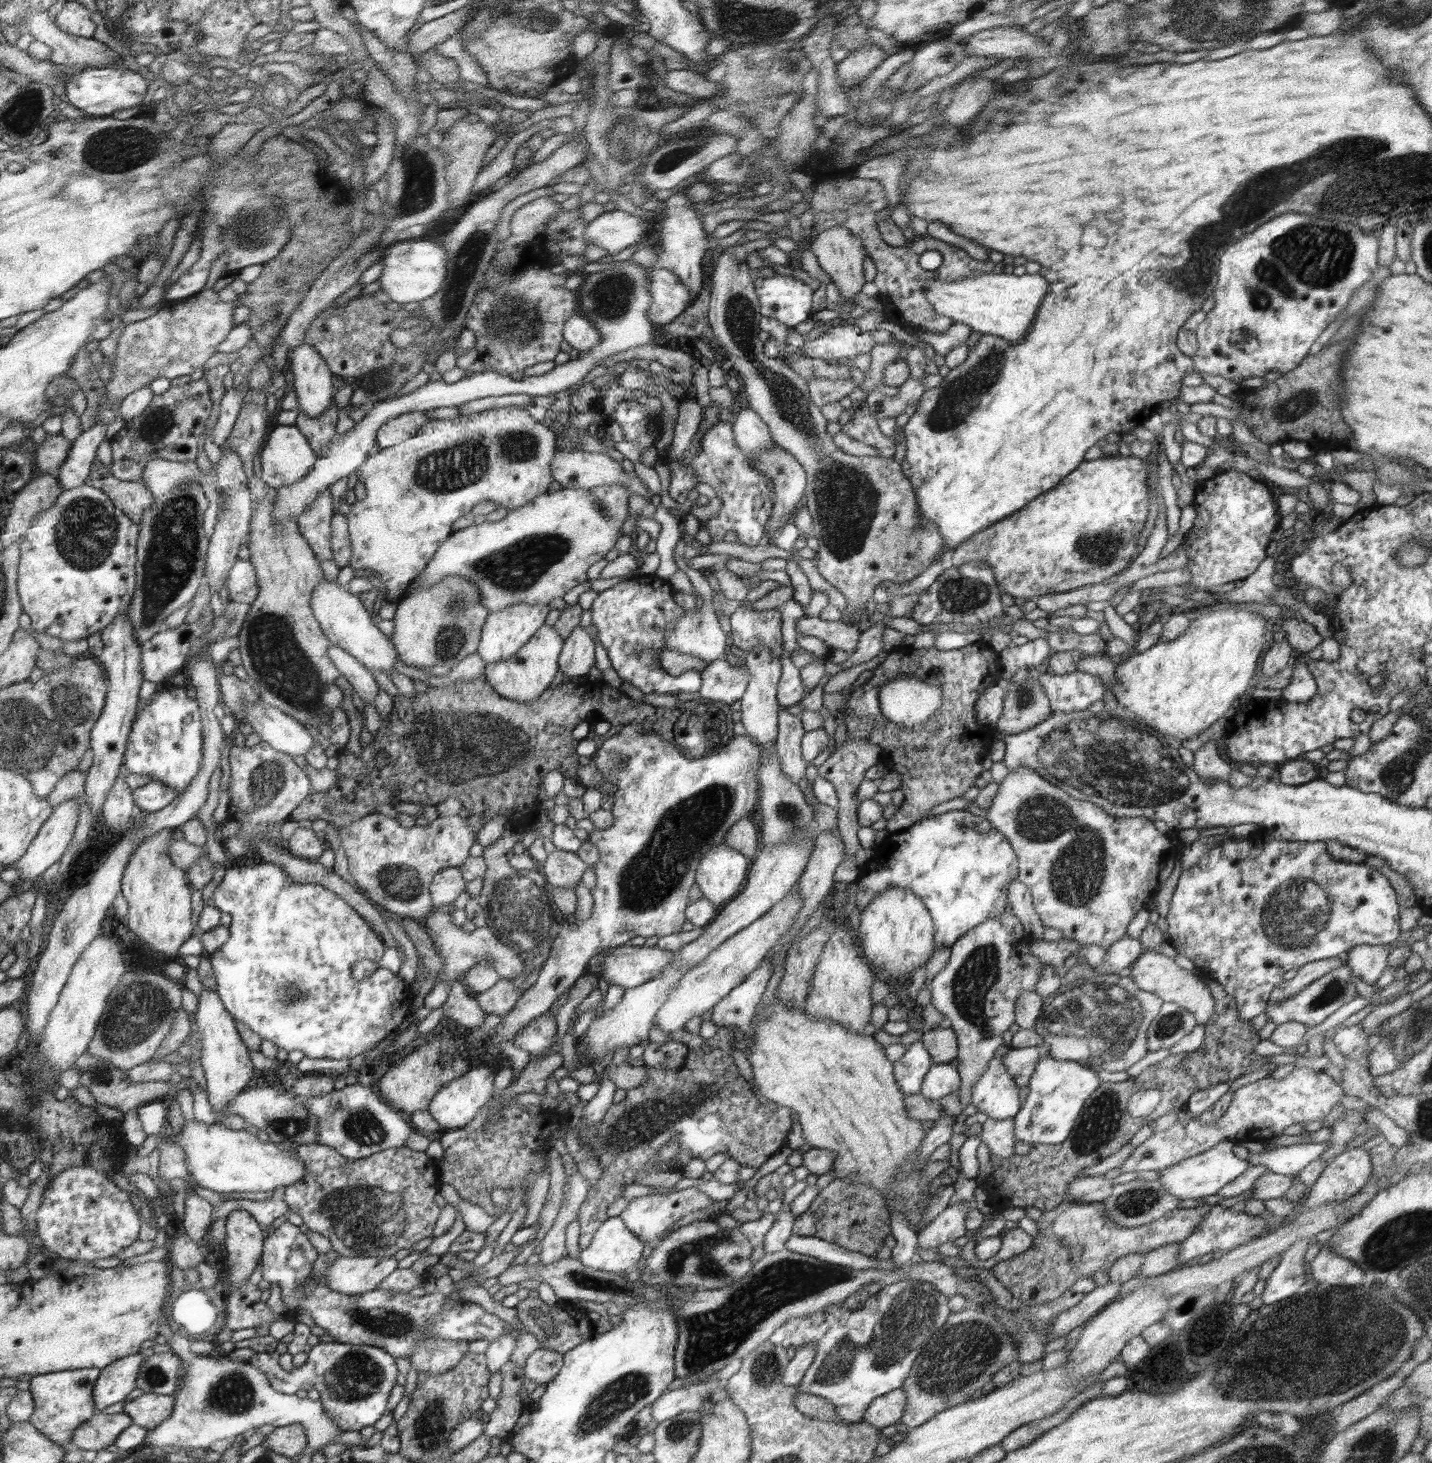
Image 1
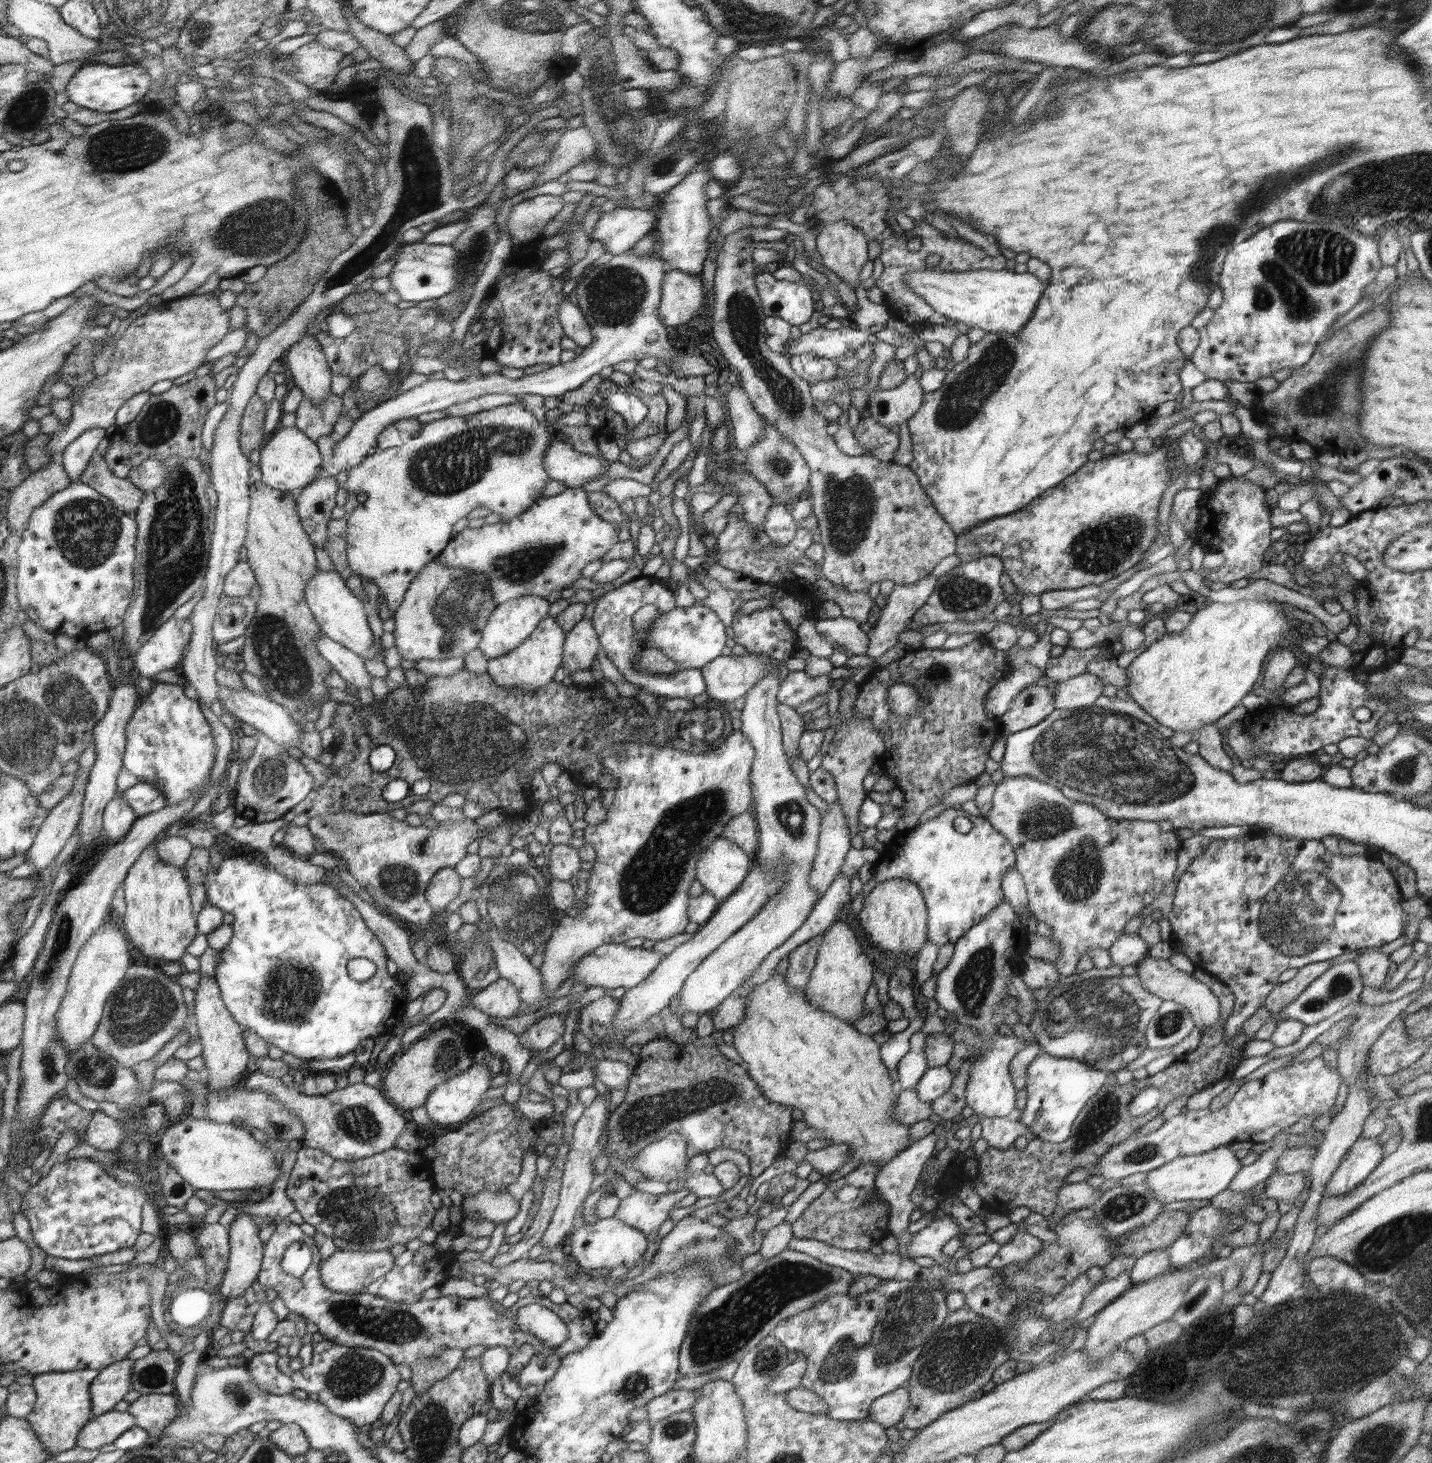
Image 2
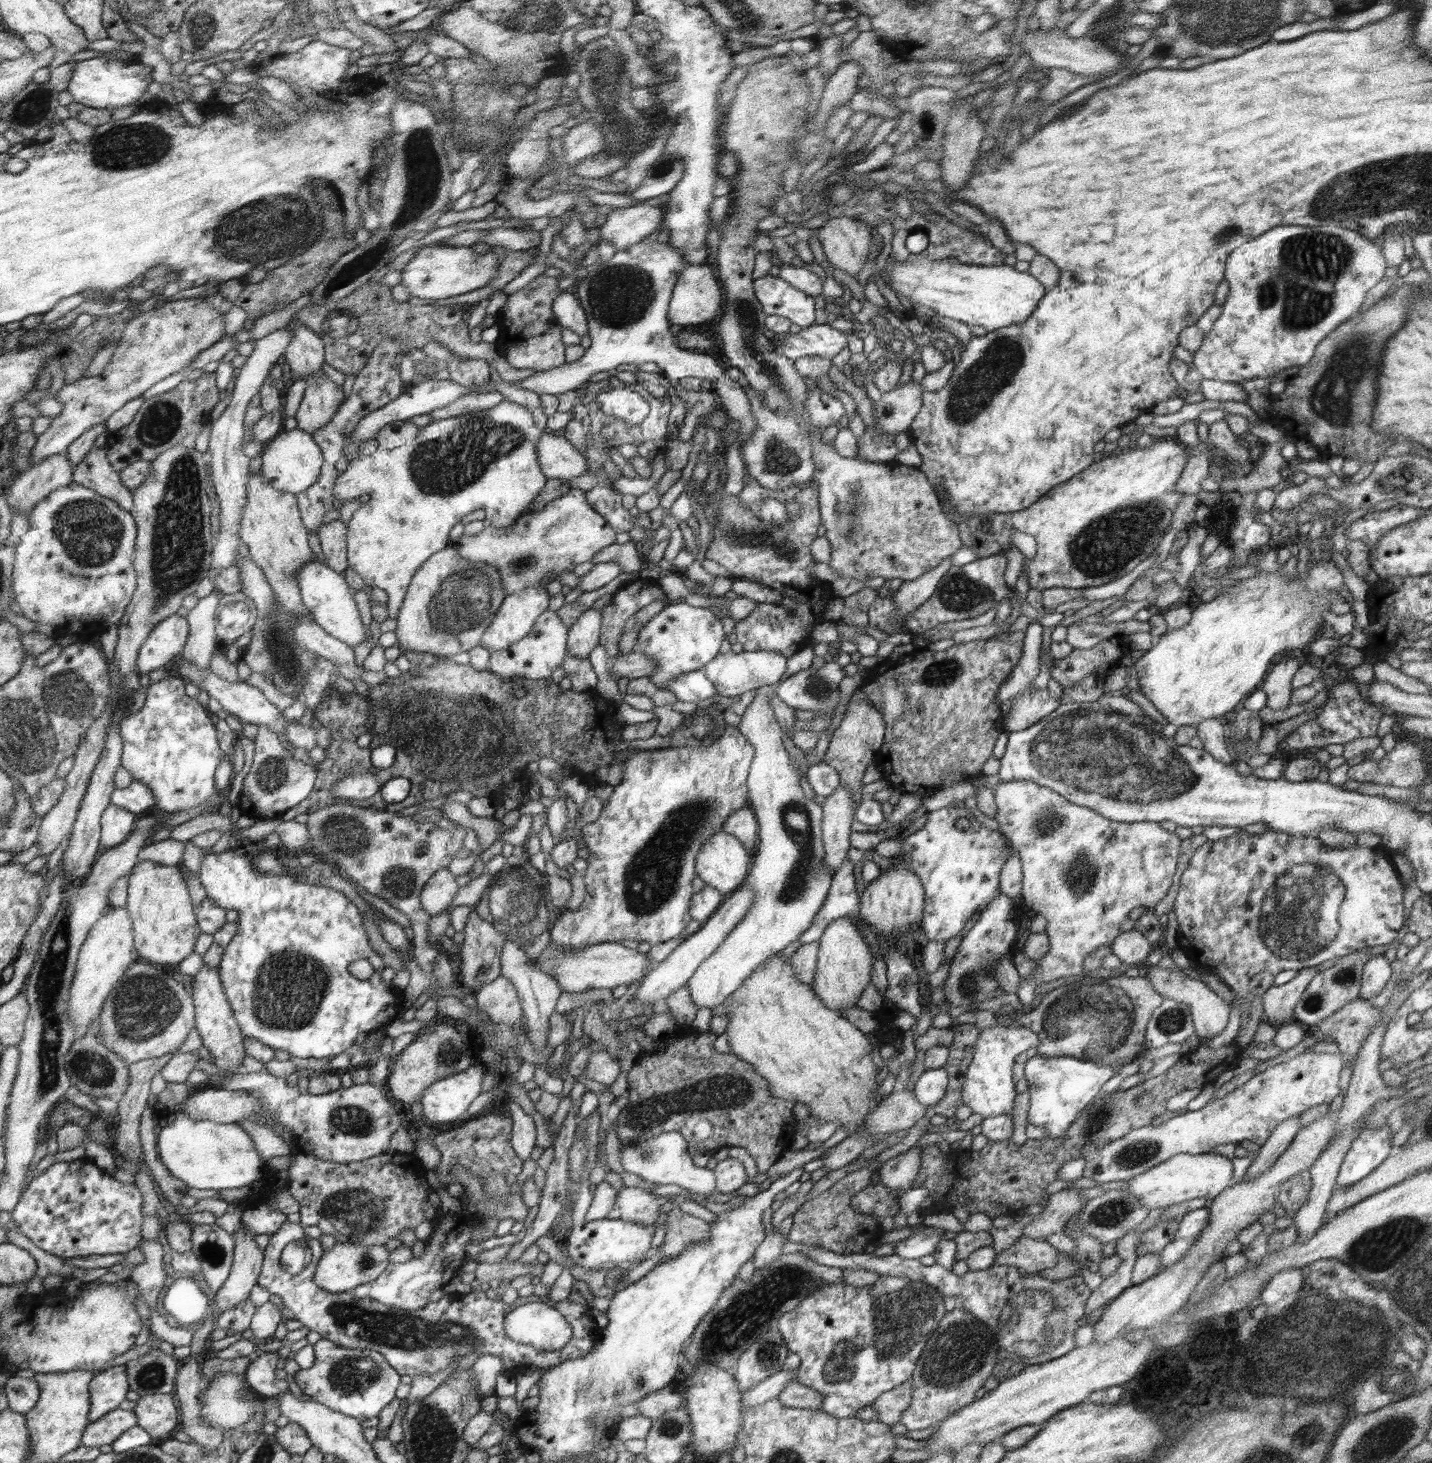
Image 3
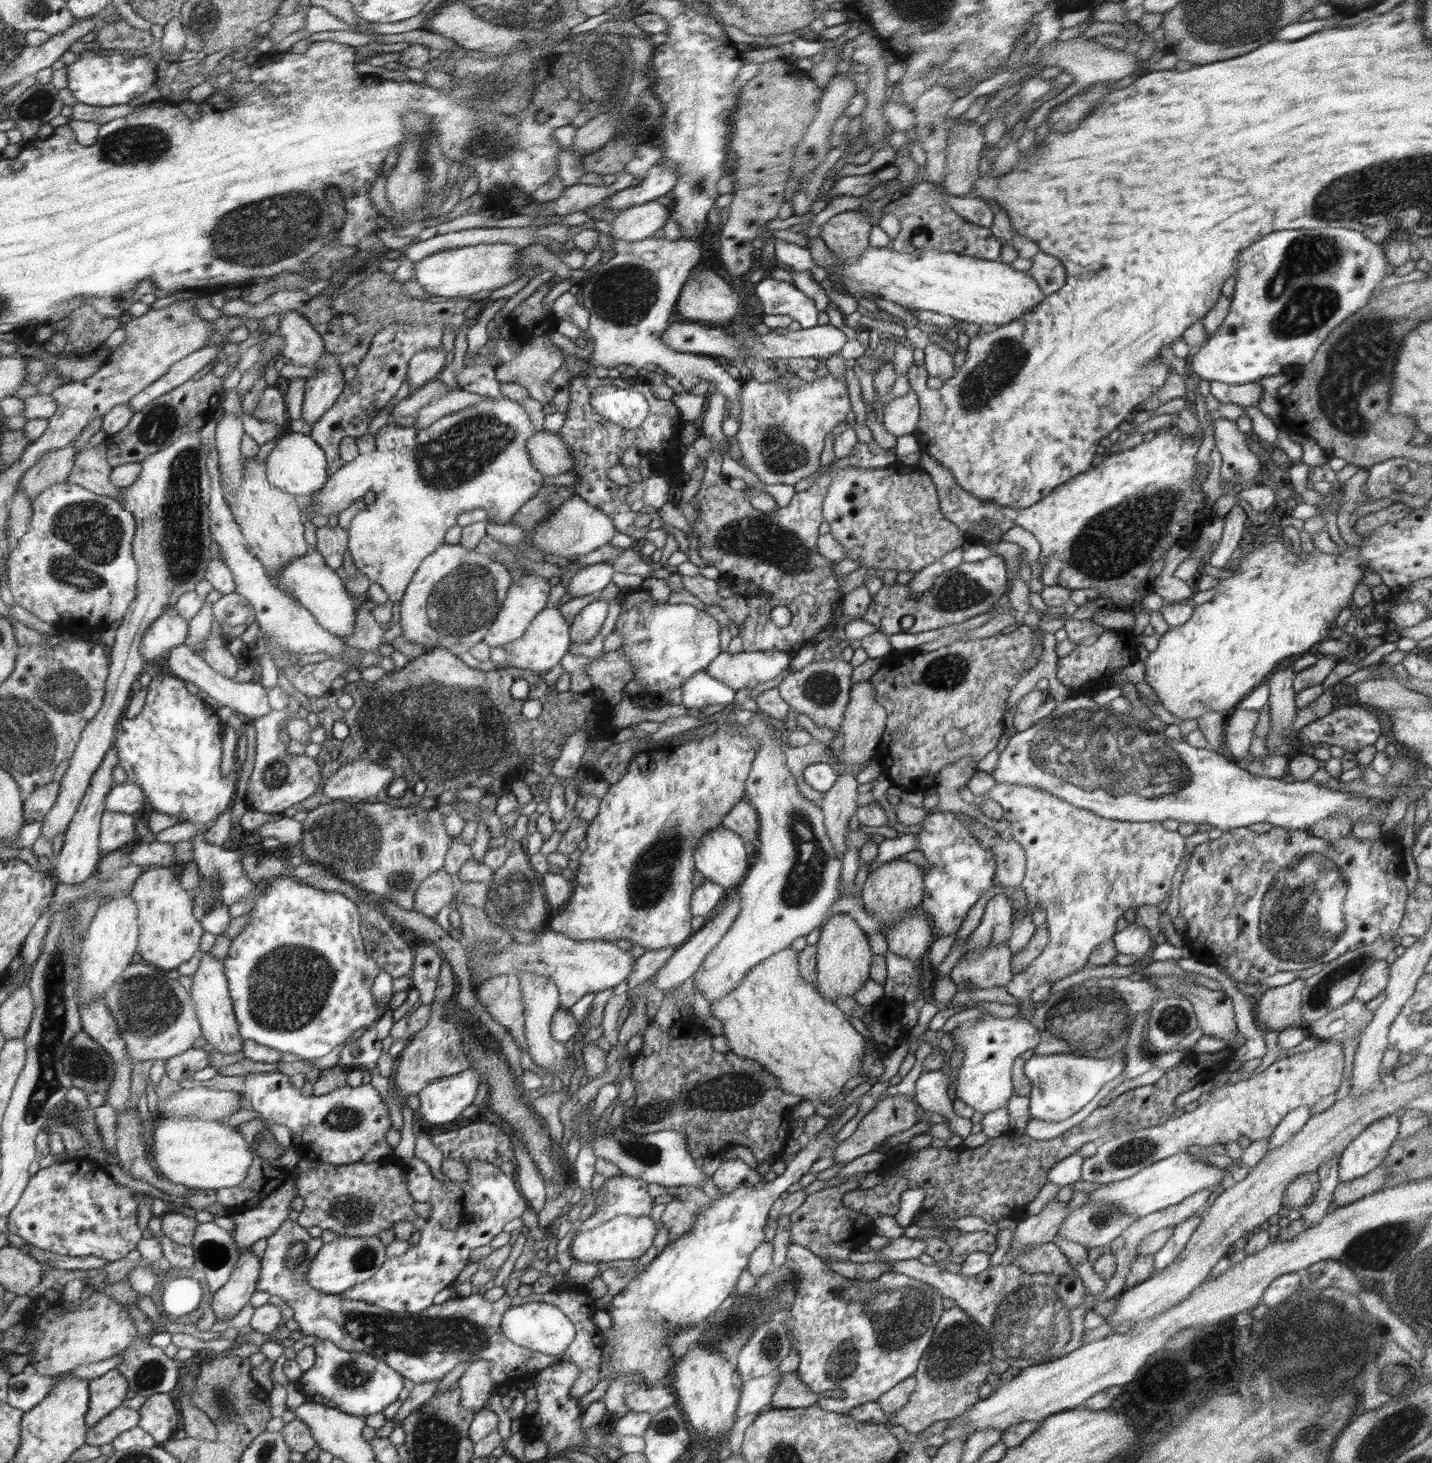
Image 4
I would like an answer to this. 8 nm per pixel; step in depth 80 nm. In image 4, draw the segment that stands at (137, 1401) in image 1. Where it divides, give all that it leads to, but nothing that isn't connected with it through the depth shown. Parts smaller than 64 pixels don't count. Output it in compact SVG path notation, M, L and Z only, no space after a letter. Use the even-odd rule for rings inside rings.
M169 1393L147 1396L138 1412L141 1415L138 1427L151 1434L158 1446L166 1441L170 1442L170 1436L178 1428L180 1418Z

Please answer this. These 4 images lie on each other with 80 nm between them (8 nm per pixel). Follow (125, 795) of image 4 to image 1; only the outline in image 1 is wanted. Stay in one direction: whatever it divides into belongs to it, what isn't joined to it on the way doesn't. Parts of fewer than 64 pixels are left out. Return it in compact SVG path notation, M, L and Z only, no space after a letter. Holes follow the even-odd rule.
M154 780L133 790L135 803L144 813L158 812L166 808L178 795L179 792L170 785Z

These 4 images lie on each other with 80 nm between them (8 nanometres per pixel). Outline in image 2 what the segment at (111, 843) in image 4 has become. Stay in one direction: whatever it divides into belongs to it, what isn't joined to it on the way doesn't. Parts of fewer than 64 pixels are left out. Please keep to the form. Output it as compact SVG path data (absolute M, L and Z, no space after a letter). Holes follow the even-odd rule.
M118 789L104 810L104 831L102 834L115 842L128 834L138 817L137 812L128 804L127 800L124 800L121 793Z

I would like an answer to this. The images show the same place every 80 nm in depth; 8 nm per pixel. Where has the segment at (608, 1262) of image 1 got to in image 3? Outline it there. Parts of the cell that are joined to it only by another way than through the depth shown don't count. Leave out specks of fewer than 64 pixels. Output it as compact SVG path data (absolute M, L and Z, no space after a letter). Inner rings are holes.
M598 1108L590 1115L586 1122L586 1150L588 1155L584 1159L584 1173L579 1193L577 1194L574 1207L572 1209L573 1226L568 1236L563 1240L562 1247L566 1250L567 1256L574 1265L580 1265L586 1268L607 1268L608 1262L614 1262L614 1266L620 1262L632 1262L638 1258L644 1258L644 1254L650 1248L652 1234L646 1230L646 1226L636 1224L632 1221L620 1220L592 1220L585 1223L585 1215L591 1205L593 1193L590 1191L589 1174L596 1167L598 1161L598 1132L601 1125L601 1114Z

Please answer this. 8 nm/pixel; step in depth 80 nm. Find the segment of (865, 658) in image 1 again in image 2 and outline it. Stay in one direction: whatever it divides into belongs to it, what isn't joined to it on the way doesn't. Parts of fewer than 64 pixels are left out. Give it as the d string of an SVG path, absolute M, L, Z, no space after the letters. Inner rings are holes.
M930 574L911 585L896 585L887 595L887 604L880 612L878 624L868 633L868 658L878 659L898 644L898 636L906 630L914 614L928 600L939 578Z

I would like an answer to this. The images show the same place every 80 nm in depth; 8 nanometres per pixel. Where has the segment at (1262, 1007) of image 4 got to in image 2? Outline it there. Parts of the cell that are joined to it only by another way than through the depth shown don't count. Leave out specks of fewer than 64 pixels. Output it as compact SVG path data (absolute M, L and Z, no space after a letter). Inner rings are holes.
M1331 961L1312 963L1298 969L1298 973L1290 981L1278 983L1266 997L1265 1006L1272 1013L1272 1016L1279 1012L1291 1002L1294 1002L1302 991L1323 972L1331 966Z

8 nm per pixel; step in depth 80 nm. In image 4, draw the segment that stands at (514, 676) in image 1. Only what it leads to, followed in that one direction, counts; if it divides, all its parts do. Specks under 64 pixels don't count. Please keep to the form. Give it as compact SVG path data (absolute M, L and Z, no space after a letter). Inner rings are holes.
M548 606L530 624L528 631L522 638L514 641L514 643L502 645L502 647L494 647L490 652L490 660L496 669L508 669L510 666L514 666L514 668L544 676L556 664L561 664L561 661L568 654L571 640L572 626L562 616L561 609Z

